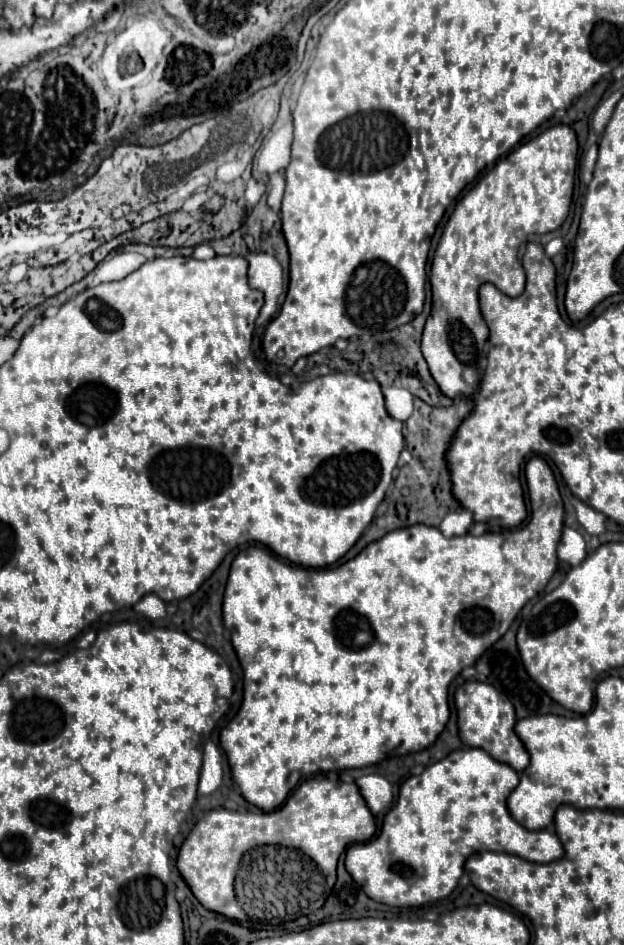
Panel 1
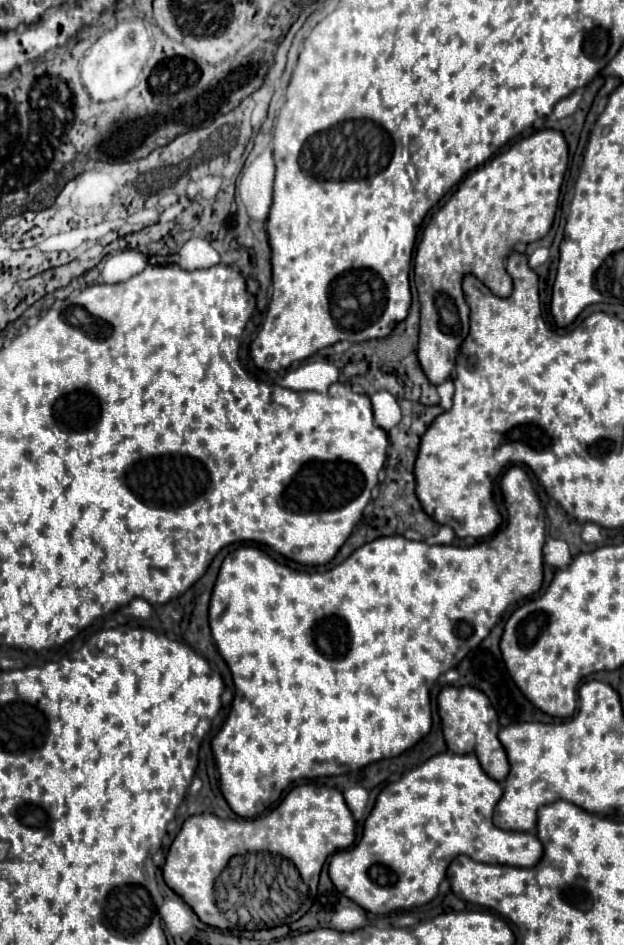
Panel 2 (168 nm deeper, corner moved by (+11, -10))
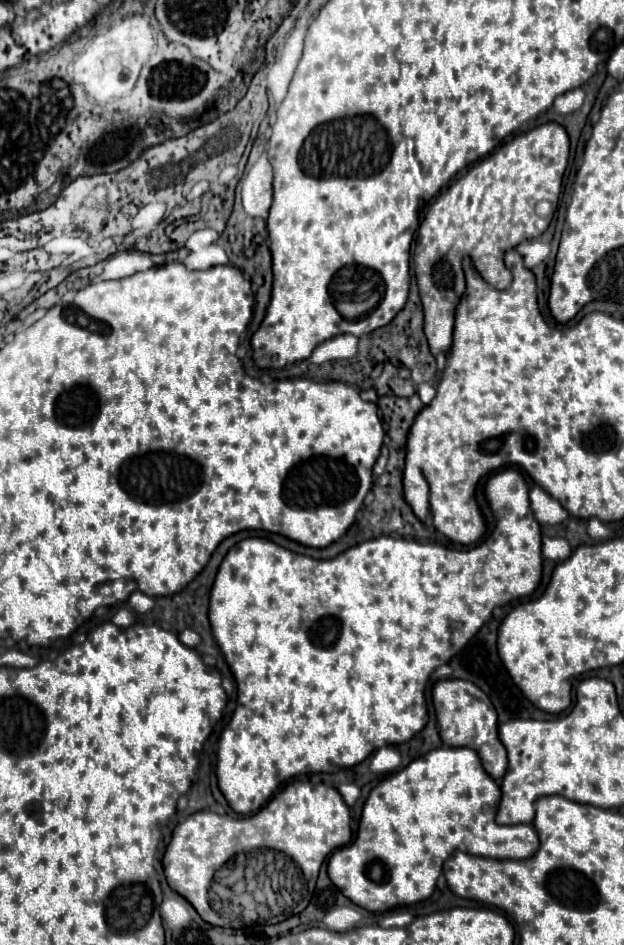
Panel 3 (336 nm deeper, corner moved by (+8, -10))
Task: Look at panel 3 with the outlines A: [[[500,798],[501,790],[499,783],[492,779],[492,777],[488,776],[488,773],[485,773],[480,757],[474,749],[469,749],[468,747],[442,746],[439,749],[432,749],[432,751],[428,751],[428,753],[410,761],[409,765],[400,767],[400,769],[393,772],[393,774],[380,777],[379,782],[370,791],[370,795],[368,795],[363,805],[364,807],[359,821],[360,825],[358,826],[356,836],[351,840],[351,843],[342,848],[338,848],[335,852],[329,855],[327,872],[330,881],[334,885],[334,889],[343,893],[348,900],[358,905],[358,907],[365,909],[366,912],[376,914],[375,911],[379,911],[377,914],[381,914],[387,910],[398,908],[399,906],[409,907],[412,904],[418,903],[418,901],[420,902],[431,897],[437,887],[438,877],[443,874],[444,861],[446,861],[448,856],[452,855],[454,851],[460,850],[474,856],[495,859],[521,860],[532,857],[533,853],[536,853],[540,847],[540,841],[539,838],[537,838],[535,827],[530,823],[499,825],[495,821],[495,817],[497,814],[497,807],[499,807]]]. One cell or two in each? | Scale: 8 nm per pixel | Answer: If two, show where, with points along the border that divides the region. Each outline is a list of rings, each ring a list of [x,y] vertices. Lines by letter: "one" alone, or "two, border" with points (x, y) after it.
A: one

